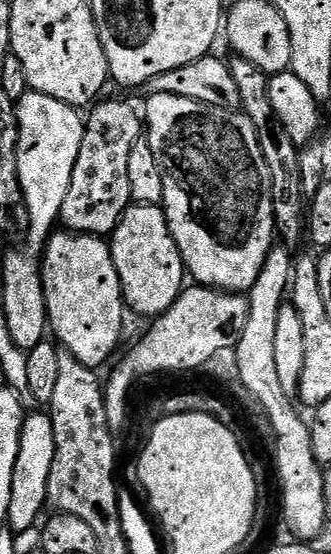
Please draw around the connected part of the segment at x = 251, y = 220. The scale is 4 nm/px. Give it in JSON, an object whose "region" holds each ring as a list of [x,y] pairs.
{"region":[[[152,93],[150,100],[143,107],[143,120],[147,125],[147,139],[155,159],[159,162],[159,170],[163,170],[163,207],[169,223],[171,234],[179,246],[179,254],[185,263],[186,273],[193,276],[198,285],[215,288],[219,292],[248,293],[255,286],[255,278],[259,278],[259,270],[263,270],[263,262],[269,249],[275,244],[275,225],[273,223],[273,203],[271,202],[271,174],[267,170],[267,162],[263,162],[263,150],[259,150],[259,142],[255,139],[255,126],[238,110],[219,110],[215,106],[207,106],[203,102],[195,102],[191,98],[179,98],[175,94]]]}

